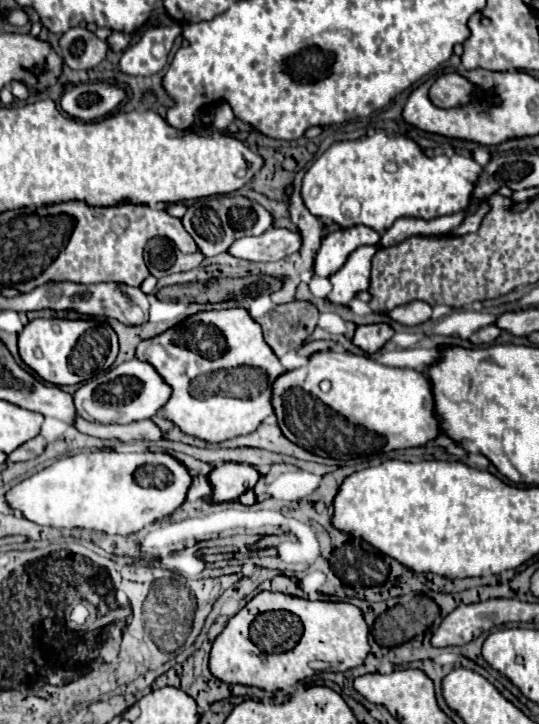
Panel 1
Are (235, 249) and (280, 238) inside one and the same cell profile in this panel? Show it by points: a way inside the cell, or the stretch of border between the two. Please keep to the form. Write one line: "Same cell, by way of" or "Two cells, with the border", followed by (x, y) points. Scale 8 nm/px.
Same cell, by way of (257, 239)

